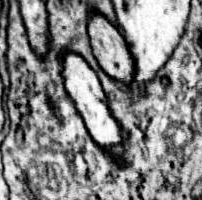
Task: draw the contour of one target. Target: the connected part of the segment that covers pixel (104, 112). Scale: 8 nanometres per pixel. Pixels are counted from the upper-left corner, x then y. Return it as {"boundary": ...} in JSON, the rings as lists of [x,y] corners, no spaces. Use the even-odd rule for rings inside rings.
{"boundary":[[[66,54],[66,56],[62,58],[62,62],[64,62],[64,72],[62,72],[62,74],[64,74],[64,78],[66,78],[66,92],[70,94],[70,98],[72,98],[74,104],[76,104],[76,110],[78,110],[80,116],[84,118],[84,124],[86,124],[92,140],[94,140],[102,150],[110,152],[112,158],[114,158],[114,162],[116,162],[118,166],[124,166],[124,164],[126,164],[126,162],[124,162],[124,156],[122,156],[120,152],[114,152],[116,146],[122,146],[122,144],[124,144],[122,130],[120,130],[118,122],[114,120],[114,116],[110,114],[108,100],[106,100],[106,96],[104,96],[104,90],[102,90],[102,86],[100,86],[100,80],[98,80],[96,72],[94,72],[94,70],[86,64],[86,60],[82,60],[82,56],[78,56],[78,54]]]}

